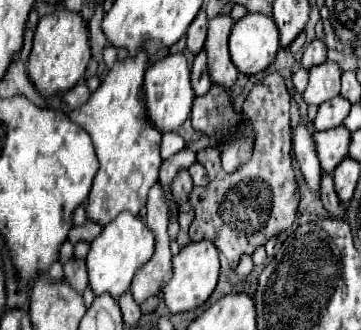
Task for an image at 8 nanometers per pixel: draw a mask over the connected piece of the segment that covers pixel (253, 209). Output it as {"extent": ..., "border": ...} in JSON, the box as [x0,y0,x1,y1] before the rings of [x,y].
{"extent":[190,71,300,269],"border":[[[278,71],[260,79],[244,101],[244,117],[252,121],[256,131],[256,143],[250,163],[244,163],[234,175],[228,175],[220,167],[216,147],[198,151],[196,159],[208,171],[208,185],[194,187],[190,193],[190,205],[194,209],[194,221],[190,225],[190,239],[208,239],[216,243],[216,249],[224,253],[230,267],[236,269],[240,255],[266,245],[268,239],[288,231],[296,219],[300,203],[300,185],[292,167],[290,153],[290,93]]]}

